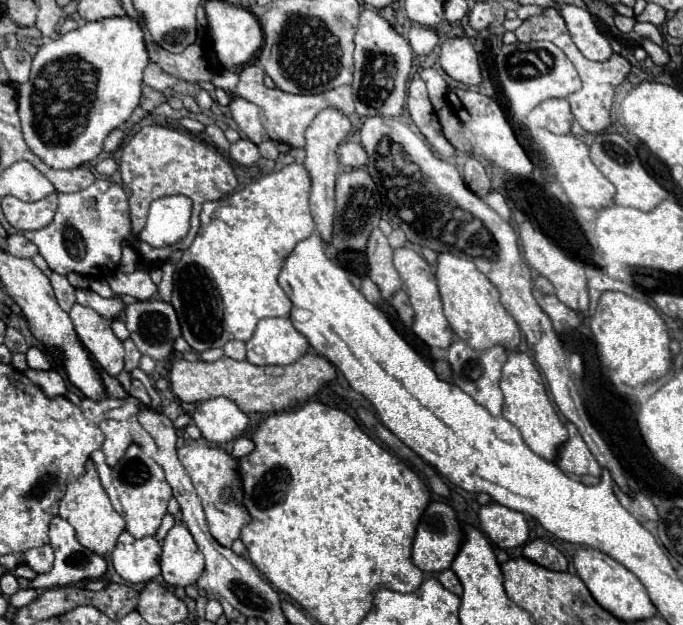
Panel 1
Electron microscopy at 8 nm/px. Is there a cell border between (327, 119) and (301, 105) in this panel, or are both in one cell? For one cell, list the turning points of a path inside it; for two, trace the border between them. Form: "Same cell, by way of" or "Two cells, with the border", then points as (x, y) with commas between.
Two cells, with the border (304, 149), (306, 130), (314, 121), (314, 118), (322, 110), (325, 110), (329, 107), (338, 108), (338, 110), (341, 110), (347, 117), (352, 118)

